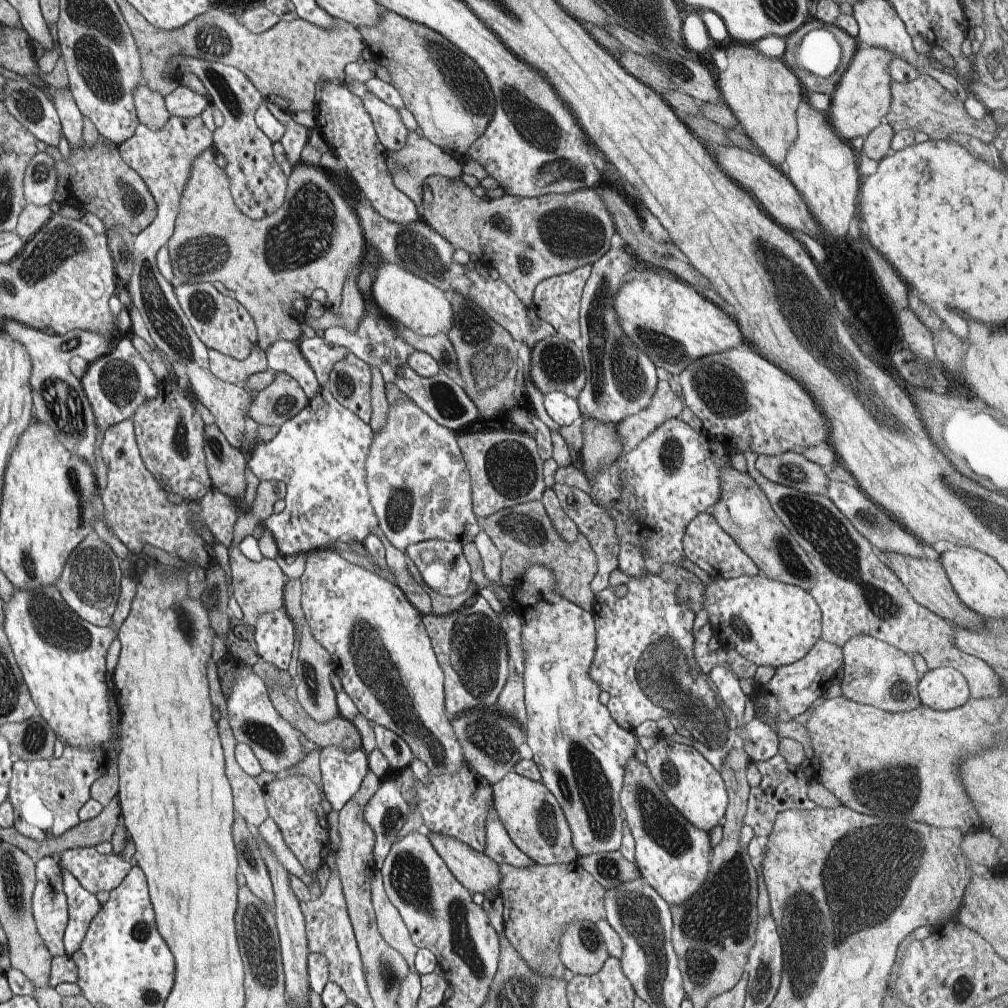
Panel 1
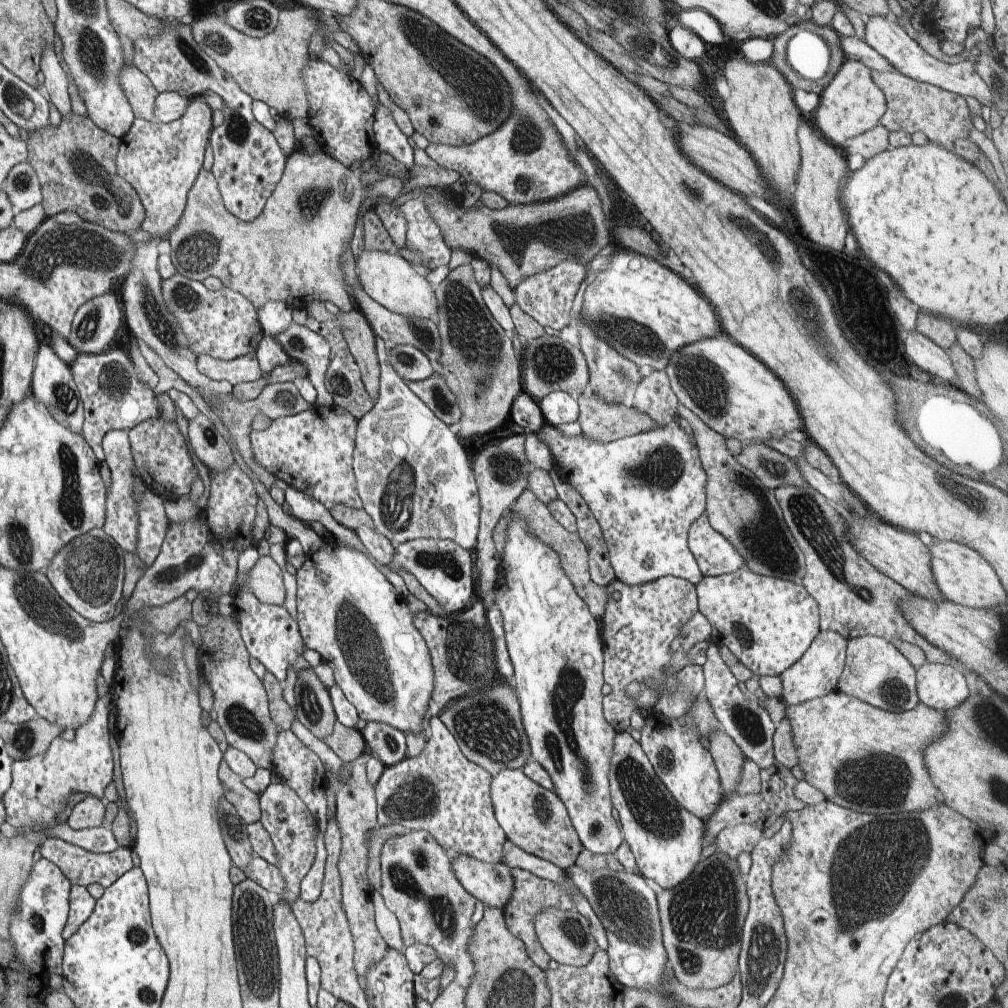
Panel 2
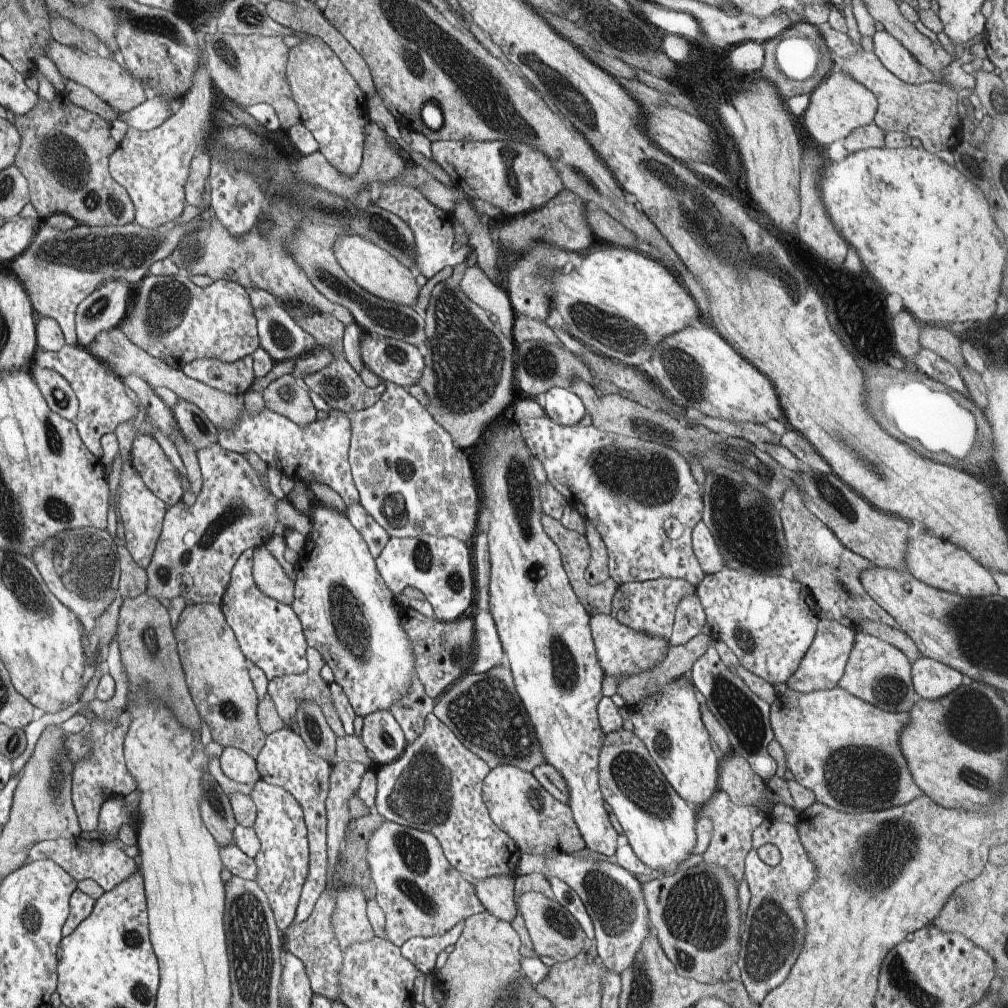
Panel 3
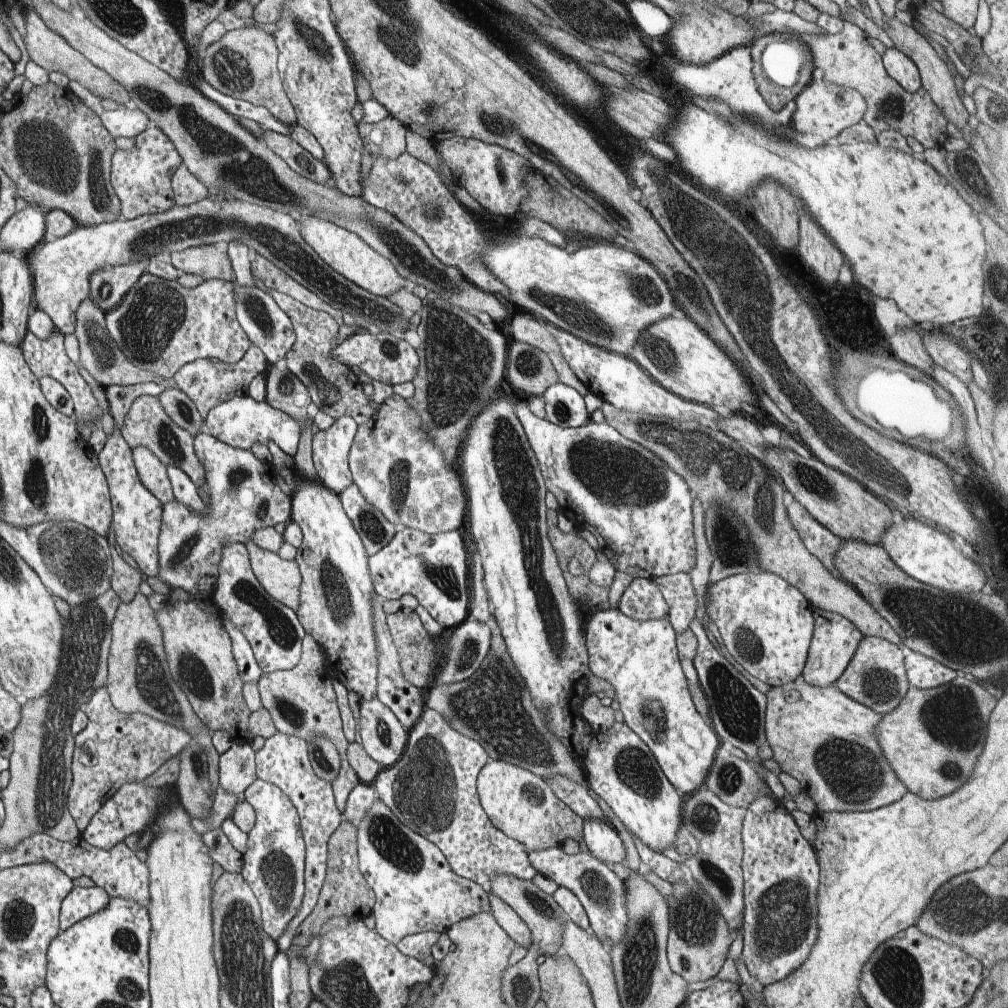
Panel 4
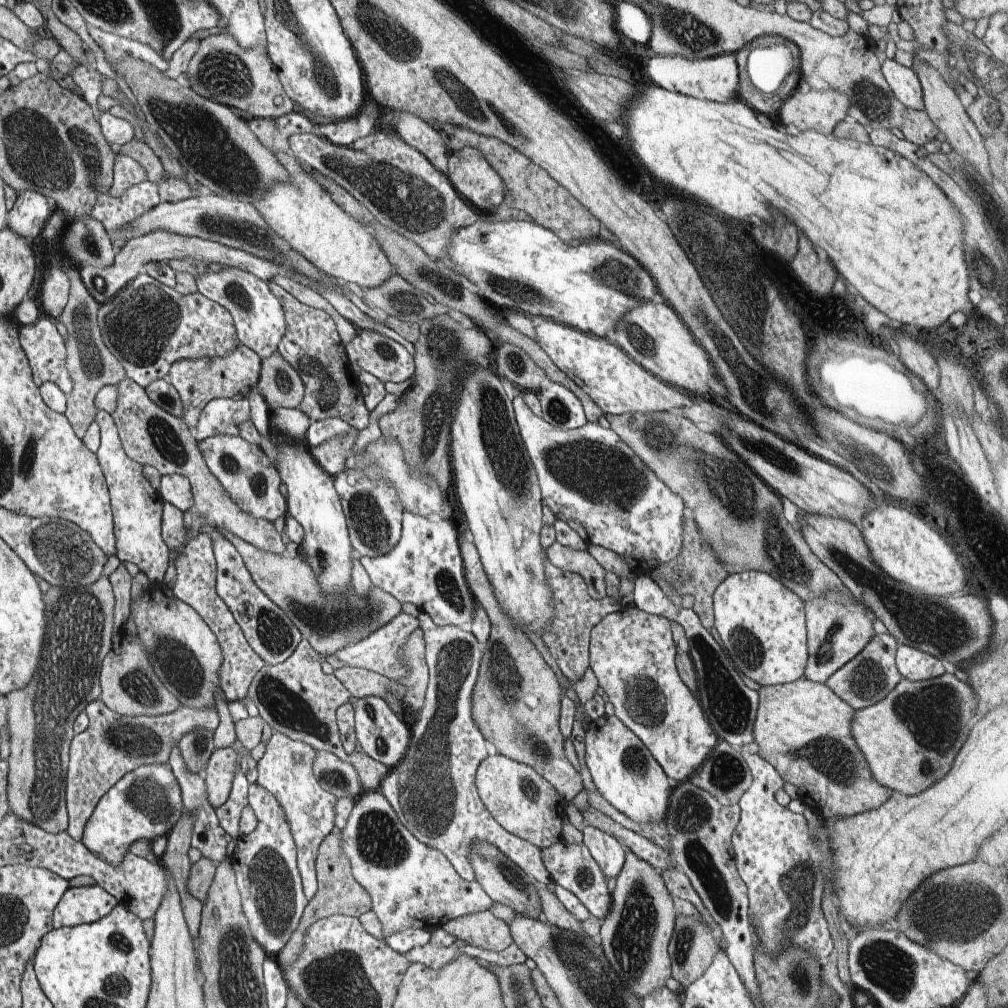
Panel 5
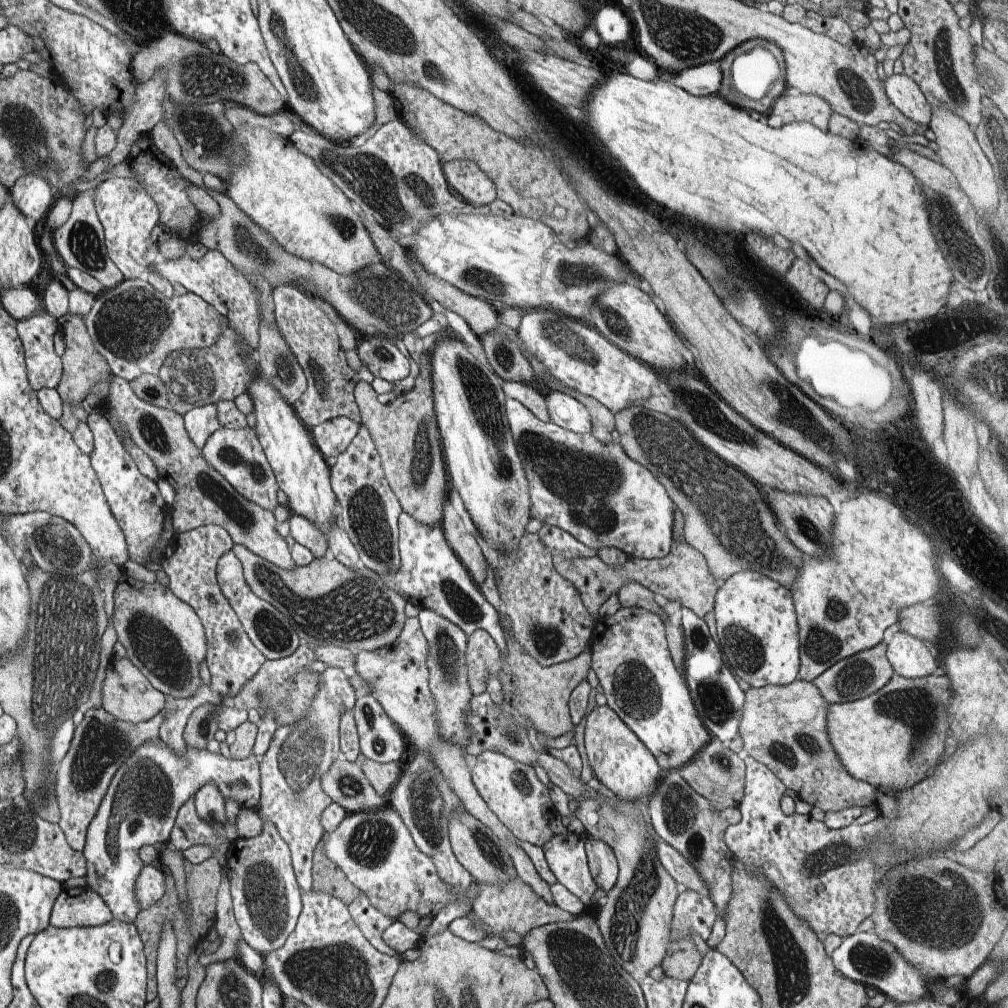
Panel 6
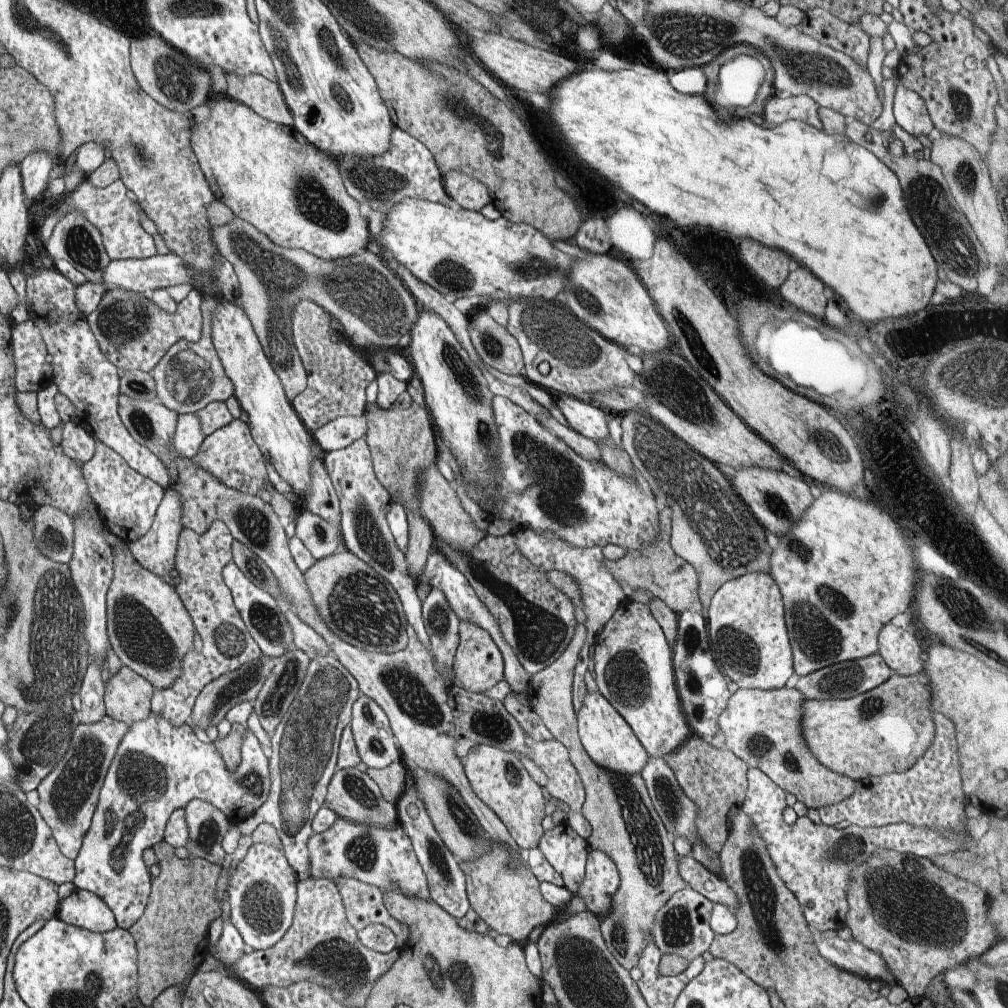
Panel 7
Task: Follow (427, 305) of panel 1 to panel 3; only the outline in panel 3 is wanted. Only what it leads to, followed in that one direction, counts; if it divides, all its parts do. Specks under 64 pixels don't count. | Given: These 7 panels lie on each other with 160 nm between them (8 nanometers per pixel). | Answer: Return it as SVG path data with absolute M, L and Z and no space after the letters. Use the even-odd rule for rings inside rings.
M348 234L334 242L334 256L346 275L369 294L381 300L415 308L421 290L416 284L416 277L386 250L378 248L376 244L360 235Z

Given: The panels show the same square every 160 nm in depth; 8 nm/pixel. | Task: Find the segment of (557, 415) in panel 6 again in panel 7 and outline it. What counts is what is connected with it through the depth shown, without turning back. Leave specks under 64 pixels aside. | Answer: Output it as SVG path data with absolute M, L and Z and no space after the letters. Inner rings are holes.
M570 395L557 396L554 398L554 404L566 418L568 426L582 436L595 442L610 436L610 414L596 404L578 400Z

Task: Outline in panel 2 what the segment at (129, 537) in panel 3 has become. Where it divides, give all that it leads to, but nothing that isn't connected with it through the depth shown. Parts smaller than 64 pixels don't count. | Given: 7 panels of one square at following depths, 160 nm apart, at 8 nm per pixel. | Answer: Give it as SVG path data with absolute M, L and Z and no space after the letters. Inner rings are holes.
M147 488L138 499L140 531L134 554L150 567L160 552L160 547L170 522L163 506L164 498Z

